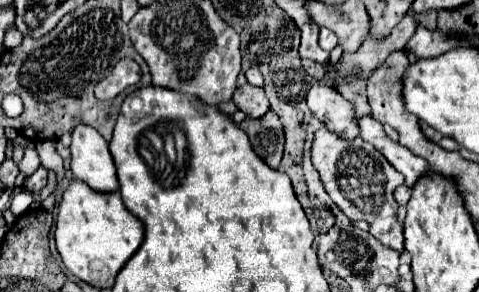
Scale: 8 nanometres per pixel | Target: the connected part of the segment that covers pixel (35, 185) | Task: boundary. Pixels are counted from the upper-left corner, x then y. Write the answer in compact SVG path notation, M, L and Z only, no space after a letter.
M39 167L31 177L25 179L23 183L23 189L29 191L29 193L39 193L47 183L47 169L45 167Z

